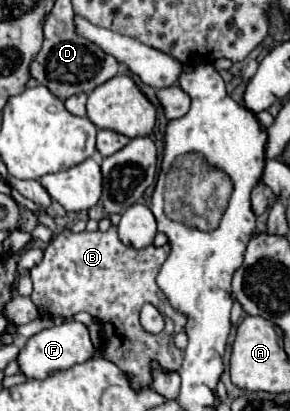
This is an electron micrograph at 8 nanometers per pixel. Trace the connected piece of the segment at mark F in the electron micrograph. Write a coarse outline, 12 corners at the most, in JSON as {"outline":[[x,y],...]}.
{"outline":[[77,321],[33,335],[17,357],[29,379],[45,379],[93,357]]}

